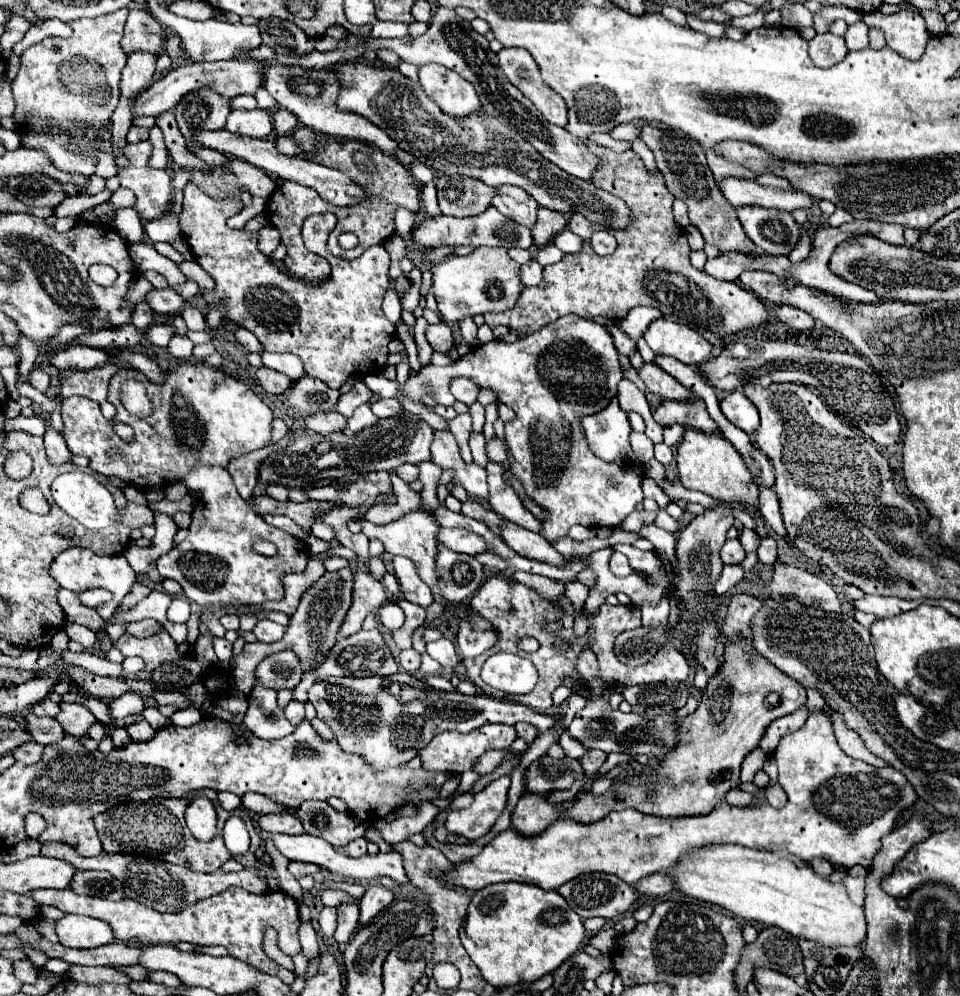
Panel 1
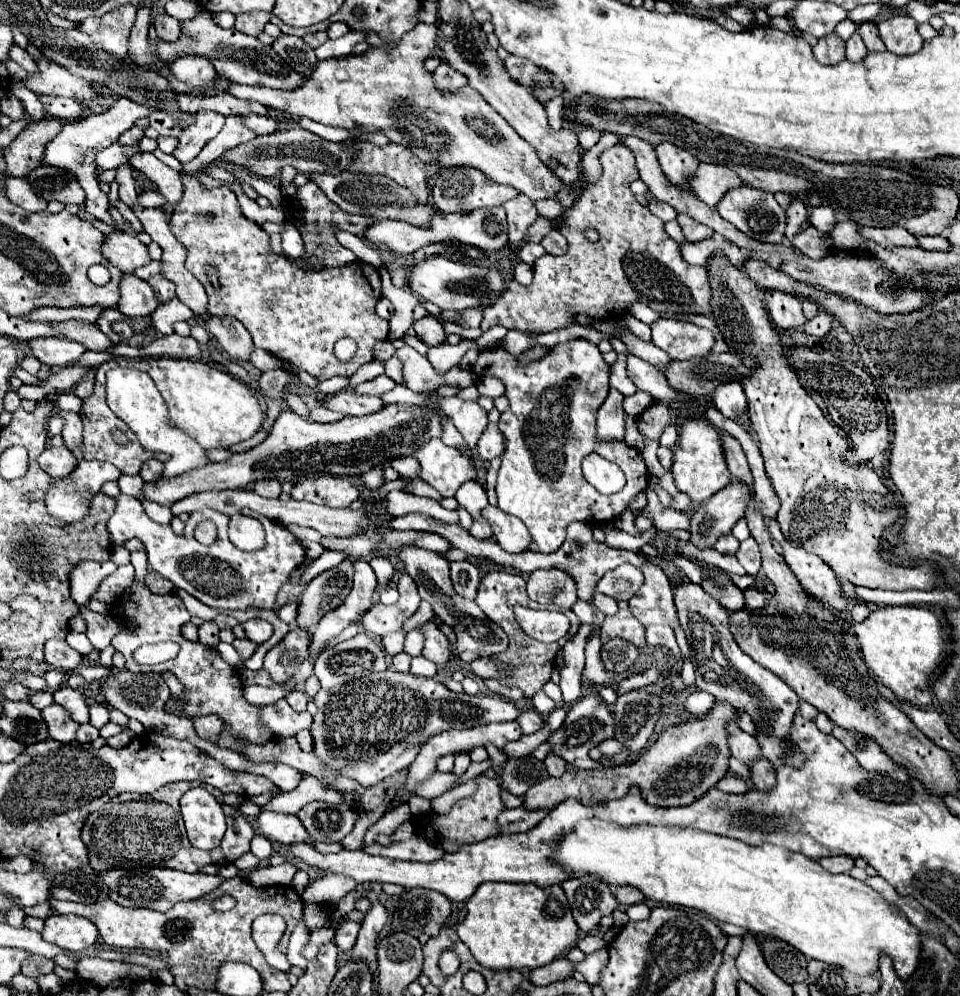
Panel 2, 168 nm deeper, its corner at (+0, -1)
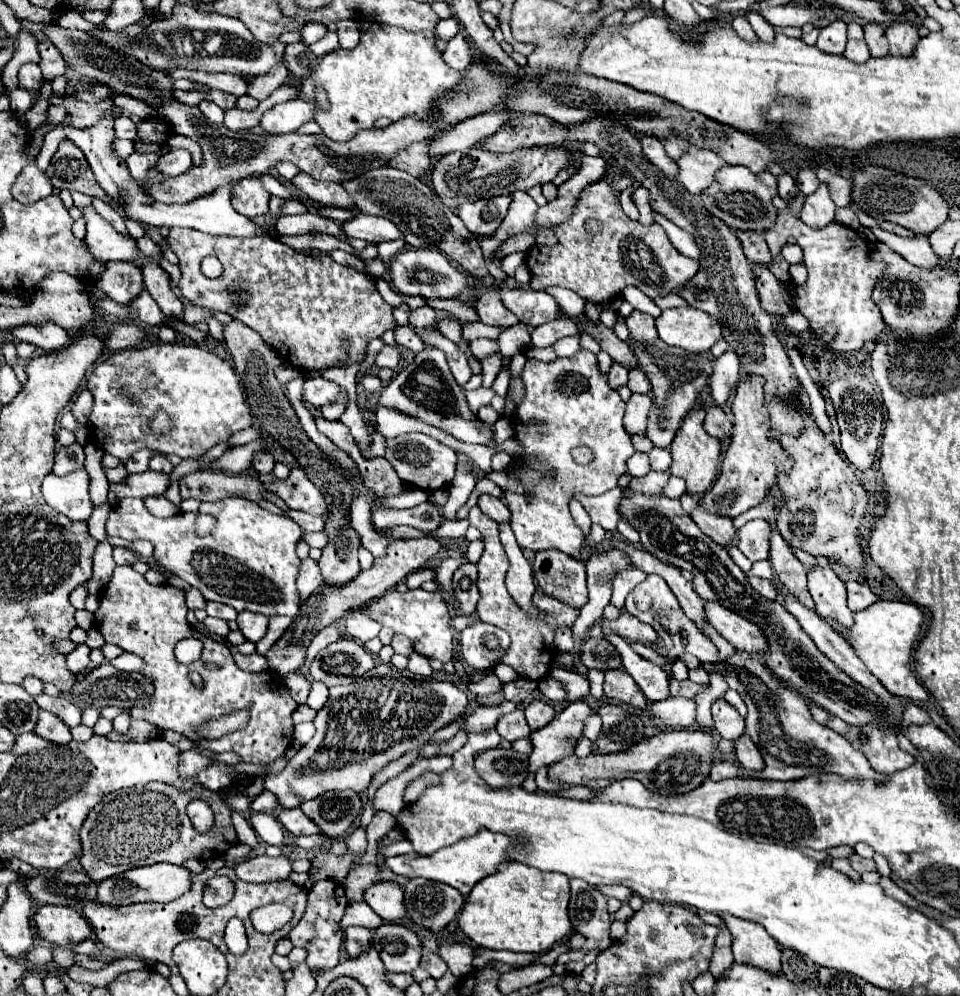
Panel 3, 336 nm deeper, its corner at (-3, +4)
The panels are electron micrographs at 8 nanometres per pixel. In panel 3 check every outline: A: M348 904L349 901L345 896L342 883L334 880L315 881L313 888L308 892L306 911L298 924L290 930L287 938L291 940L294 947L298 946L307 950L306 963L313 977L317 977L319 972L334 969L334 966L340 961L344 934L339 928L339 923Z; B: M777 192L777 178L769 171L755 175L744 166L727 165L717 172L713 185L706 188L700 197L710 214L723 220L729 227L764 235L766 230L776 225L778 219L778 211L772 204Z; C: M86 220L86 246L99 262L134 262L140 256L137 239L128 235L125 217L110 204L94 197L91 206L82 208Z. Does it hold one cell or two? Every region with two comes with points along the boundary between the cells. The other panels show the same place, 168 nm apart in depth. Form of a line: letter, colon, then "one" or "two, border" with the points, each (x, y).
A: one
B: one
C: two, border (91, 205), (115, 229), (127, 235)

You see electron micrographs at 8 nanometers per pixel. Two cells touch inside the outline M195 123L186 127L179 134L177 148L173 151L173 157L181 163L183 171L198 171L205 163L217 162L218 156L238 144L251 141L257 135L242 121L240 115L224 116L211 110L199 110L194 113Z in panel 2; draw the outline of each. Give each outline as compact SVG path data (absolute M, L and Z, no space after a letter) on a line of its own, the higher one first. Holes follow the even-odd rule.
M199 110L194 113L195 123L186 127L179 134L177 148L173 151L173 157L181 165L190 163L198 157L203 147L207 146L214 137L223 129L226 116L211 110Z
M228 115L226 116L224 127L219 131L218 135L207 146L203 147L198 157L192 159L190 163L182 165L182 170L197 172L205 163L217 162L220 154L238 144L251 141L251 138L256 136L255 132L242 121L242 116Z

